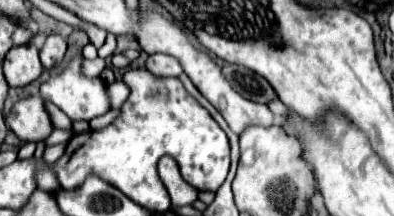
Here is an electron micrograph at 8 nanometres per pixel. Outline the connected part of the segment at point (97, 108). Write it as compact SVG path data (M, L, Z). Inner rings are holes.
M82 57L72 59L62 73L50 77L40 87L40 95L62 109L72 121L90 121L108 111L108 95L98 77L84 77L80 73L80 65Z

